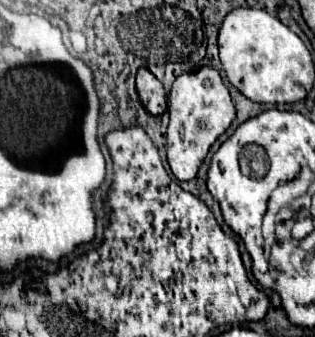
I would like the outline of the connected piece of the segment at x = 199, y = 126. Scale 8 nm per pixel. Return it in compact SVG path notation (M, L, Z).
M202 67L194 73L182 73L170 91L168 97L168 165L178 181L190 181L196 177L204 157L212 143L230 127L236 117L236 109L228 87L224 85L220 73L214 67Z

